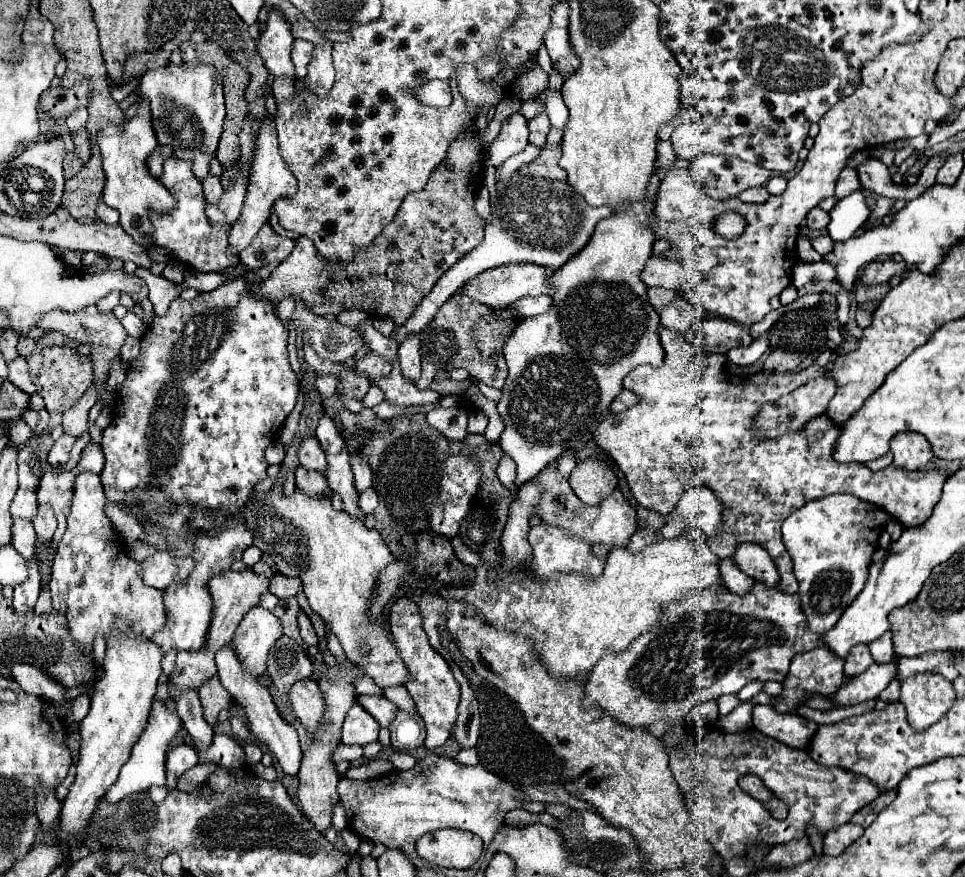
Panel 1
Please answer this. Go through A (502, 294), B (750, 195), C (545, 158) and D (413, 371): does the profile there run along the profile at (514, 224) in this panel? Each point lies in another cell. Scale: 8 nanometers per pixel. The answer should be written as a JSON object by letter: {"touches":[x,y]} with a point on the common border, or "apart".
{"A":{"touches":[507,264]},"B":"apart","C":{"touches":[554,180]},"D":{"touches":[407,336]}}

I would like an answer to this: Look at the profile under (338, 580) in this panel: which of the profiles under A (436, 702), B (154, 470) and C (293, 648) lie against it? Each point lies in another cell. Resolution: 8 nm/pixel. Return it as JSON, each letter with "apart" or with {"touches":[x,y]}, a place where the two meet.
{"A":{"touches":[396,650]},"B":{"touches":[245,503]},"C":"apart"}

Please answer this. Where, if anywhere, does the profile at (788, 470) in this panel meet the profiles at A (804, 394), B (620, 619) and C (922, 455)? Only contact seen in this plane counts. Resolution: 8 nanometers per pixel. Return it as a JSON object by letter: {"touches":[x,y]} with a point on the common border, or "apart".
{"A":{"touches":[782,433]},"B":{"touches":[713,551]},"C":{"touches":[907,468]}}

